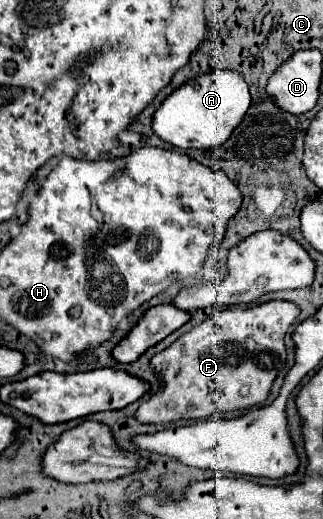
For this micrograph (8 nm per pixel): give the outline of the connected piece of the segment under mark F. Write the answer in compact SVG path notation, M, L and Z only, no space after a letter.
M272 300L268 304L260 304L256 308L226 308L212 316L208 316L202 324L194 326L190 332L182 334L174 344L166 350L158 352L150 366L158 376L162 390L158 398L148 398L140 404L134 418L142 424L166 424L176 420L200 420L210 418L216 412L232 412L256 406L266 400L270 386L278 372L284 368L286 350L284 350L284 336L290 324L300 314L300 308L292 302Z

